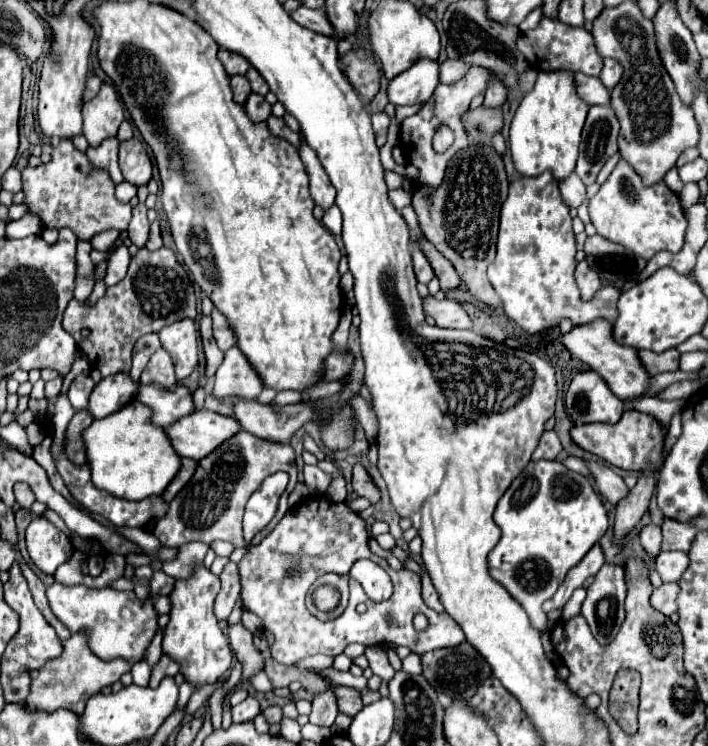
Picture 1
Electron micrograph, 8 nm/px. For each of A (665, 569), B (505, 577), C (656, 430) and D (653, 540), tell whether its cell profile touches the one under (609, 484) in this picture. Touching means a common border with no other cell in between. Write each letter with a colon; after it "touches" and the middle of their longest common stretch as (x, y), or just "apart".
A: apart
B: touches (596, 489)
C: touches (609, 465)
D: apart

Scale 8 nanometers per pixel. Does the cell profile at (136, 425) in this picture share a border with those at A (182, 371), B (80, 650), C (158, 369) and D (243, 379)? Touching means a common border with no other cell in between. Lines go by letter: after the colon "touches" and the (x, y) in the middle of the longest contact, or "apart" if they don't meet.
A: apart
B: apart
C: apart
D: apart

